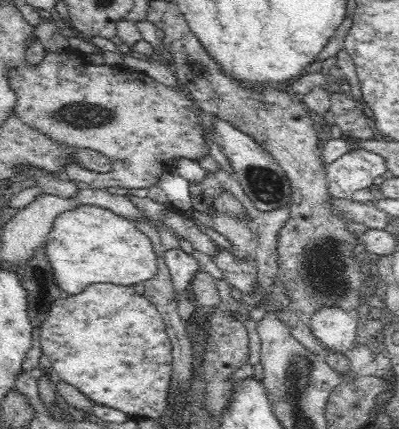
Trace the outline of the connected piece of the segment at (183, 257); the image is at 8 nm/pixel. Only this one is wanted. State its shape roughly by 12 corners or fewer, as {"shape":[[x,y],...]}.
{"shape":[[177,247],[165,250],[165,264],[181,298],[200,269],[192,254]]}

